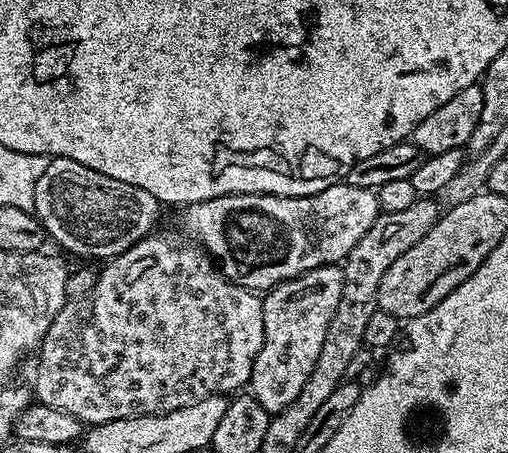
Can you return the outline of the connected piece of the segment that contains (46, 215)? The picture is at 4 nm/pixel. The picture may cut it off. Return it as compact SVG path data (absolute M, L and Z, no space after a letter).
M49 158L46 173L38 177L38 185L34 189L35 216L40 220L45 232L56 243L65 247L69 256L85 255L88 259L107 261L117 255L126 253L140 239L149 238L156 214L162 211L162 205L146 189L138 189L138 185L126 185L126 181L114 181L114 177L106 177L106 173L98 173L86 165L78 165L78 161Z

